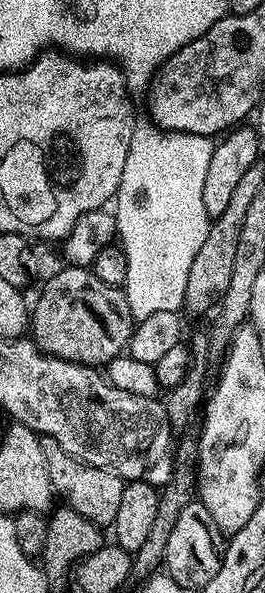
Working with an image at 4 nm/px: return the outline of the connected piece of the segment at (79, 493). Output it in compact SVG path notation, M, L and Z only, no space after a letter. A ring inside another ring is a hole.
M47 435L41 436L44 449L44 461L48 465L50 484L54 486L55 496L65 506L76 509L80 517L88 517L97 527L106 529L116 521L116 512L120 506L120 497L124 493L126 483L115 471L106 471L103 467L93 467L81 463L59 445L55 439Z

